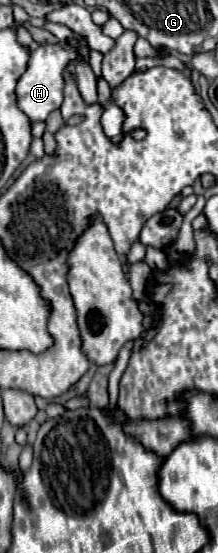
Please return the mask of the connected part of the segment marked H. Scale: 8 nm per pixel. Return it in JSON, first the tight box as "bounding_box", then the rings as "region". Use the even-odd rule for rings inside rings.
{"bounding_box":[17,42,89,122],"region":[[[61,42],[61,44],[39,44],[37,48],[31,50],[29,68],[21,76],[21,80],[17,82],[19,108],[29,116],[31,122],[47,120],[47,116],[53,110],[61,108],[61,104],[63,104],[63,88],[65,88],[63,74],[69,68],[69,64],[73,64],[77,60],[89,62],[89,46],[85,46],[85,44],[73,46],[69,42]]]}

